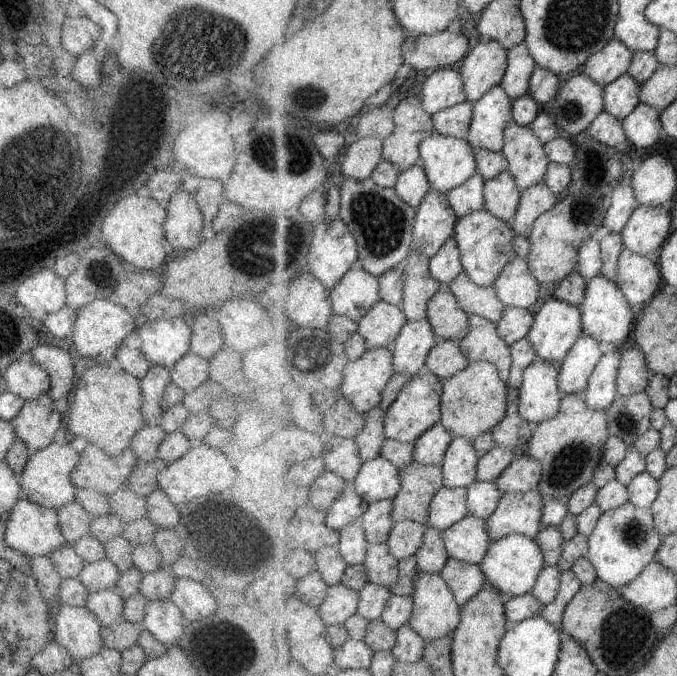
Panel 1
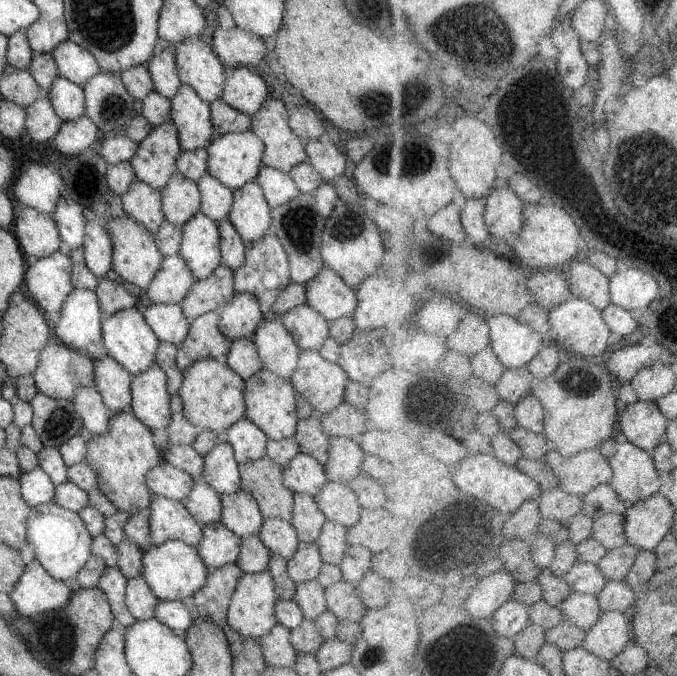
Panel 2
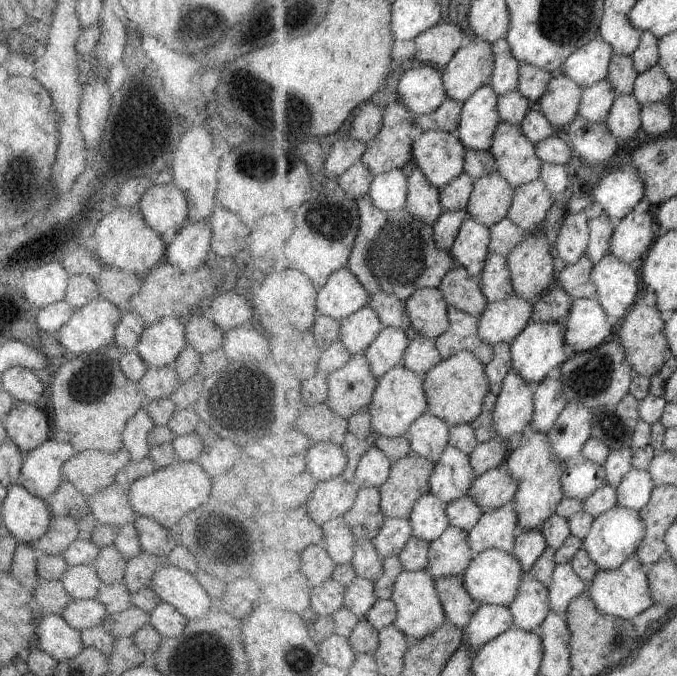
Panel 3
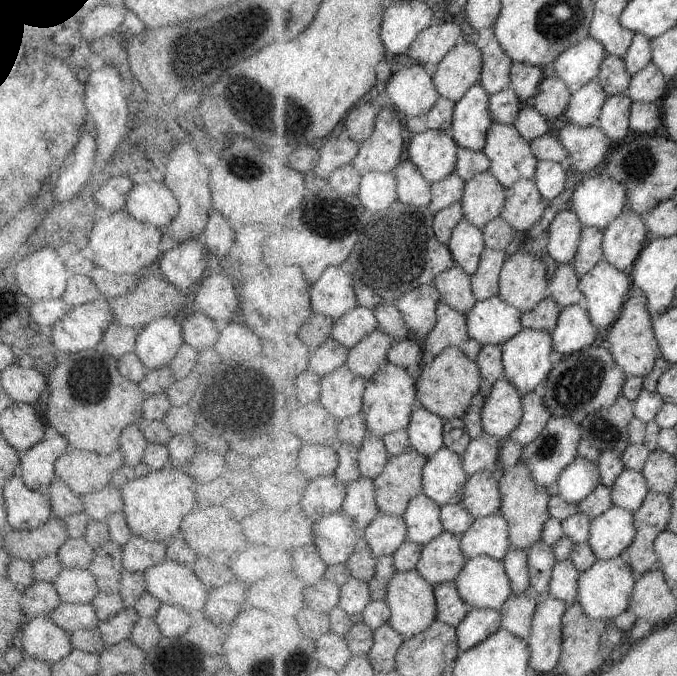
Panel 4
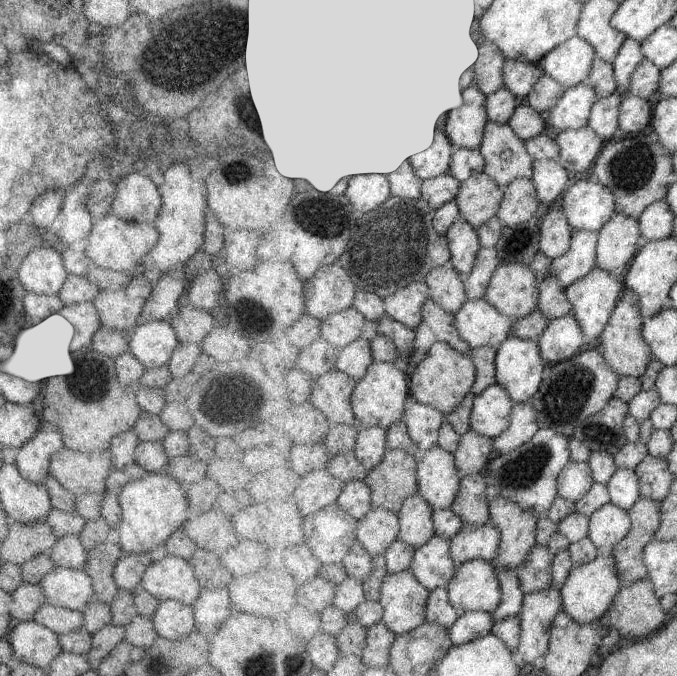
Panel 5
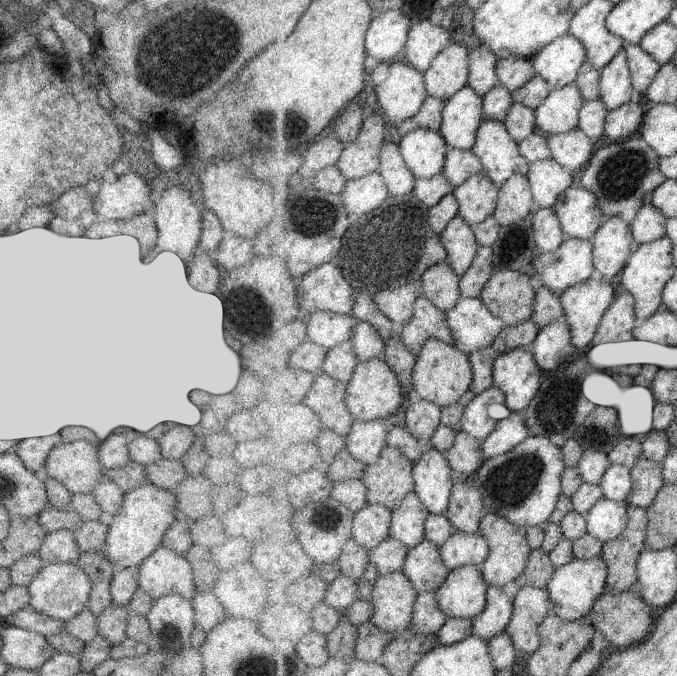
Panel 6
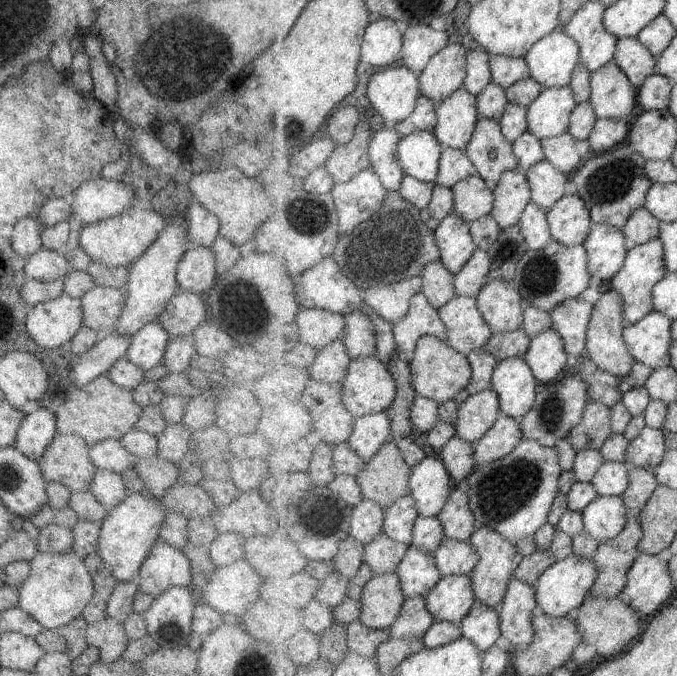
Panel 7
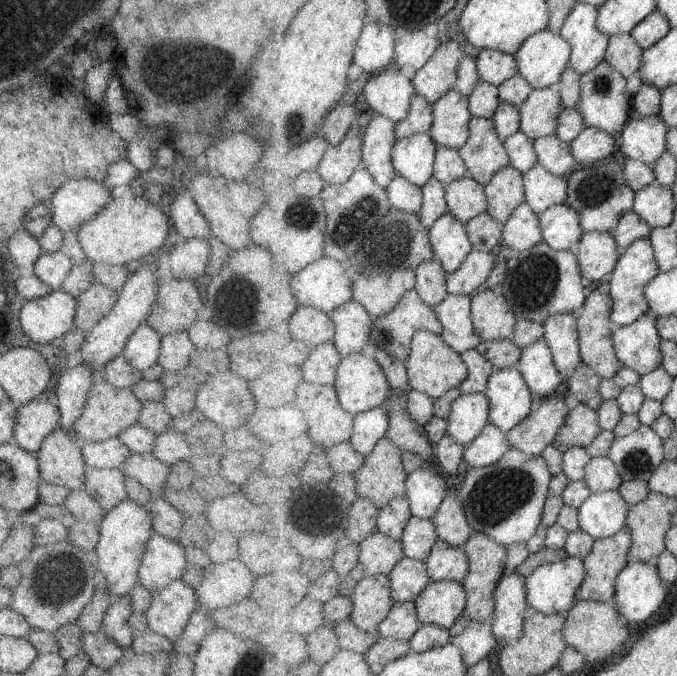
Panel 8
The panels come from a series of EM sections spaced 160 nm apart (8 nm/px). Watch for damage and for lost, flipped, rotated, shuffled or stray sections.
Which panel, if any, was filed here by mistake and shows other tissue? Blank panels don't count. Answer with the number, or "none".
none

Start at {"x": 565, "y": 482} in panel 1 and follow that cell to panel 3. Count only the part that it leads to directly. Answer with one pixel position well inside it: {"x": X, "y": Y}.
{"x": 541, "y": 487}

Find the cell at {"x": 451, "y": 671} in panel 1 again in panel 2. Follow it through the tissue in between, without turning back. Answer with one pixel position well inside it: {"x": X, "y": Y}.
{"x": 247, "y": 659}

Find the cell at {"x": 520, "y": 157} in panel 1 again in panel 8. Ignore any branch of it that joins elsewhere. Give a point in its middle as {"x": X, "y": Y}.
{"x": 486, "y": 154}

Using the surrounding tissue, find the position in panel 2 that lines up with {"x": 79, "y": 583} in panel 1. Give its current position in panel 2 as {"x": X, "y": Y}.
{"x": 597, "y": 583}

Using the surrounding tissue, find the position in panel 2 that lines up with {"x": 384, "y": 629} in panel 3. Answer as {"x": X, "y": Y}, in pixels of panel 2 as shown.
{"x": 292, "y": 629}

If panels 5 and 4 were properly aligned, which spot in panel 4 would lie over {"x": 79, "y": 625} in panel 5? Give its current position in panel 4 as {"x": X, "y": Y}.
{"x": 79, "y": 625}

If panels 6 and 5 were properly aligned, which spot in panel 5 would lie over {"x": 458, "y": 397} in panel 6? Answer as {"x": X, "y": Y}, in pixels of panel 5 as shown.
{"x": 458, "y": 397}

